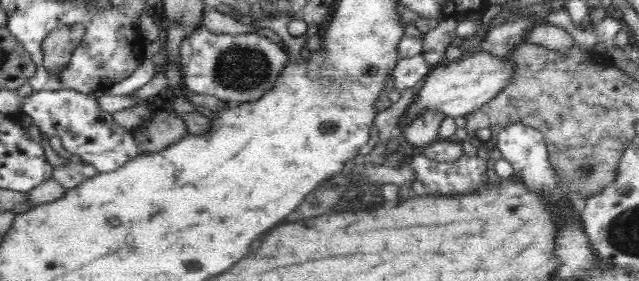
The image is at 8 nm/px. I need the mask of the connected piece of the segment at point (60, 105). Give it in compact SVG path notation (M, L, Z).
M73 89L40 90L39 92L33 92L28 98L22 98L20 110L31 117L40 130L49 135L49 138L51 136L59 136L67 152L77 154L79 160L92 164L98 172L106 173L117 170L142 153L137 139L133 136L133 132L121 128L113 120L112 114L101 108L100 102L96 100L93 94L83 94Z

